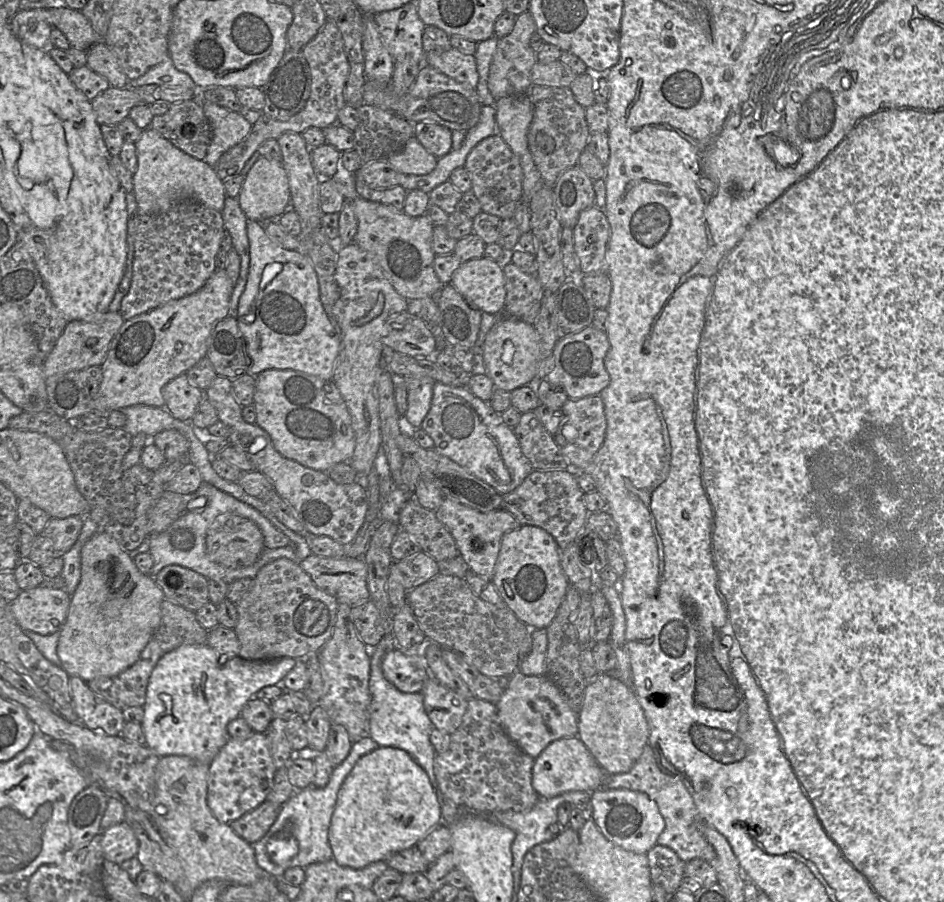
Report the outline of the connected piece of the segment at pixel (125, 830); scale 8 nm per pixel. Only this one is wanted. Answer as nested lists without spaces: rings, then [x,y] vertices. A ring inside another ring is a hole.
[[[123,822],[102,832],[101,847],[106,860],[120,865],[136,857],[139,843],[133,829]]]

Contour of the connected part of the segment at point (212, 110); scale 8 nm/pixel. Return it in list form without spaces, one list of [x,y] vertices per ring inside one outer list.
[[[202,101],[201,105],[211,127],[211,142],[203,161],[213,167],[226,151],[245,139],[252,124],[240,113],[212,102]]]

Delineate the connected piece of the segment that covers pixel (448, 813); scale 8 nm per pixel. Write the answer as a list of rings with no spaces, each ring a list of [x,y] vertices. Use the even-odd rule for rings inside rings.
[[[375,647],[370,656],[370,737],[379,747],[393,747],[406,751],[425,771],[441,805],[442,823],[450,827],[458,820],[463,810],[444,798],[438,789],[434,770],[436,753],[430,742],[433,725],[426,714],[423,695],[421,693],[403,693],[385,679],[382,672],[382,661],[386,652],[383,647]]]

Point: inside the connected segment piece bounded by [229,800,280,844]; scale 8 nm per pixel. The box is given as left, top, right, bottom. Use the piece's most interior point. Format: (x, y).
(252, 826)

